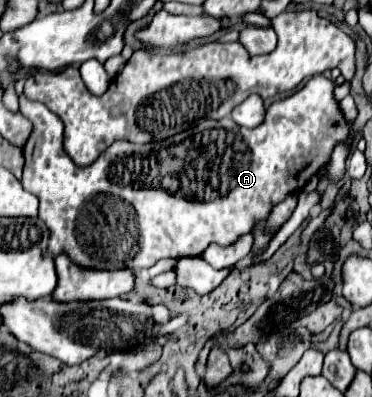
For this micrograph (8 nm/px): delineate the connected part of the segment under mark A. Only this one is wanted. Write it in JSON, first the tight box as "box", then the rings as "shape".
{"box":[20,75,354,269],"shape":[[[316,75],[294,95],[272,103],[266,109],[264,121],[254,129],[238,127],[228,117],[218,121],[204,119],[188,131],[160,143],[140,145],[116,141],[88,167],[74,165],[64,151],[62,121],[48,111],[48,107],[20,93],[20,113],[34,123],[32,137],[24,147],[26,167],[22,185],[40,199],[38,217],[50,229],[50,253],[56,257],[64,251],[76,265],[90,269],[146,269],[164,257],[198,257],[212,243],[220,247],[232,245],[250,231],[254,219],[268,217],[272,207],[280,203],[286,193],[304,187],[306,181],[330,161],[330,153],[338,141],[354,137],[352,125],[344,119],[332,89],[334,81]]]}

